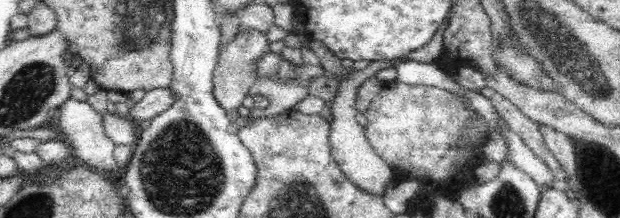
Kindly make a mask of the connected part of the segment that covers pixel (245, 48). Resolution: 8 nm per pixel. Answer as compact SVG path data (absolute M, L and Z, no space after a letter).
M255 29L248 31L241 31L235 35L235 38L229 42L219 52L218 62L214 68L213 81L213 95L219 101L219 105L227 110L239 108L242 105L249 88L253 86L256 81L255 70L257 70L258 63L270 52L267 33L261 33Z

